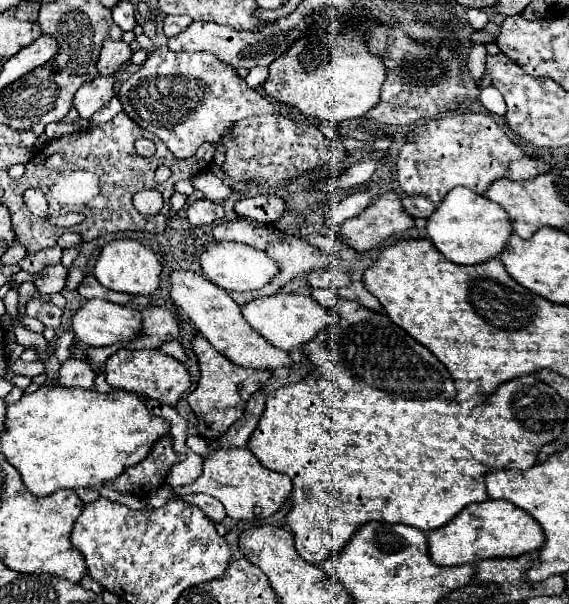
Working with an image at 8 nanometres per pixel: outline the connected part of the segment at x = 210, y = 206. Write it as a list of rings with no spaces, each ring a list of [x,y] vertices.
[[[198,199],[188,205],[186,215],[192,225],[212,225],[224,217],[224,207],[210,199]]]

